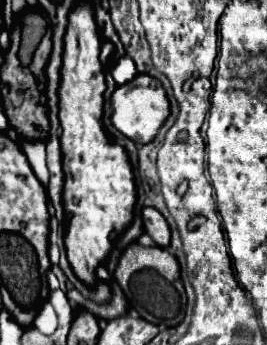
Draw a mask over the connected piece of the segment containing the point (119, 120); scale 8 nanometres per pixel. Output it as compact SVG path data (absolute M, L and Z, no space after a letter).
M138 74L128 84L118 86L112 94L112 108L114 108L112 124L134 144L148 144L148 140L154 140L158 128L170 116L170 102L166 98L166 92L164 92L160 80L156 80L148 74Z

